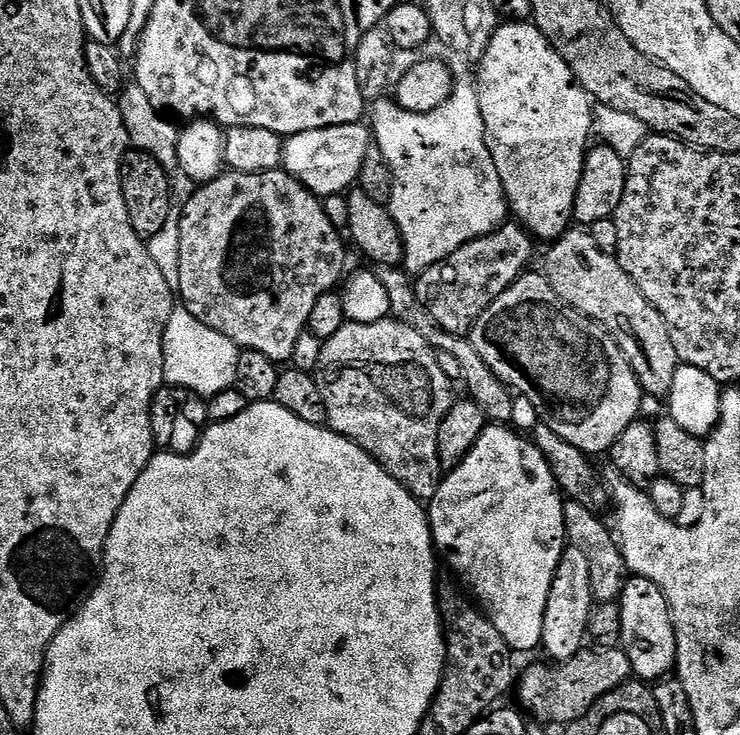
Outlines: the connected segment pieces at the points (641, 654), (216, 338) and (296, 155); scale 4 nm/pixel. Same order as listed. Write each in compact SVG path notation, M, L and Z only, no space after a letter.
M632 574L627 577L620 591L618 603L618 640L630 658L633 673L644 682L656 682L667 677L676 666L676 626L672 621L672 610L666 594L650 578Z
M183 306L172 309L164 335L164 375L169 385L188 388L205 398L217 396L237 383L241 349L226 334L206 326Z
M364 122L343 124L322 130L306 130L297 136L287 137L283 171L291 173L321 198L347 193L361 179L369 163L368 151L374 148L373 129L366 125Z

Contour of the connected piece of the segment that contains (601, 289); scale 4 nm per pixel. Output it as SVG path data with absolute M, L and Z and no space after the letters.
M569 230L551 245L544 260L543 275L565 302L595 320L616 339L616 345L640 379L641 389L652 396L667 397L678 367L674 337L659 310L647 300L639 285L620 265L619 259L600 249L591 231Z

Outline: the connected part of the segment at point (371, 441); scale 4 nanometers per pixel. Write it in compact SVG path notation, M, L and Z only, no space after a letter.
M395 318L355 324L346 322L338 334L323 341L324 376L328 398L328 419L341 436L356 441L375 456L401 484L407 485L421 501L431 501L442 479L438 432L453 406L452 380L440 365L441 357L415 323L403 324Z

